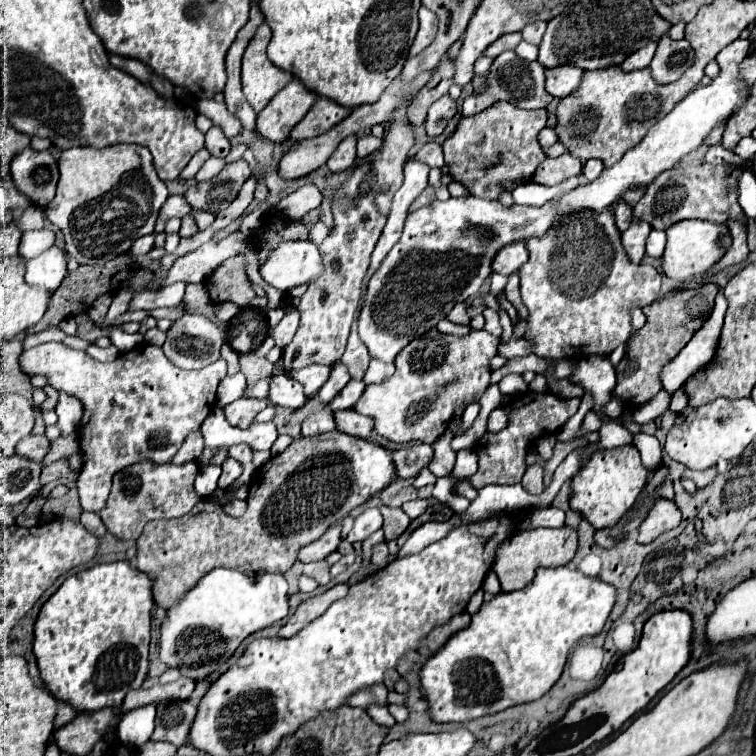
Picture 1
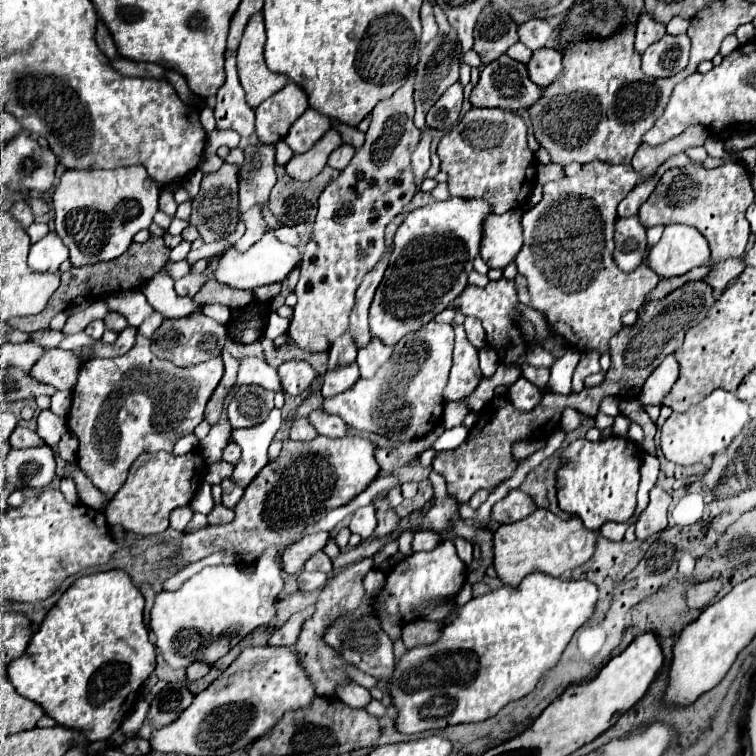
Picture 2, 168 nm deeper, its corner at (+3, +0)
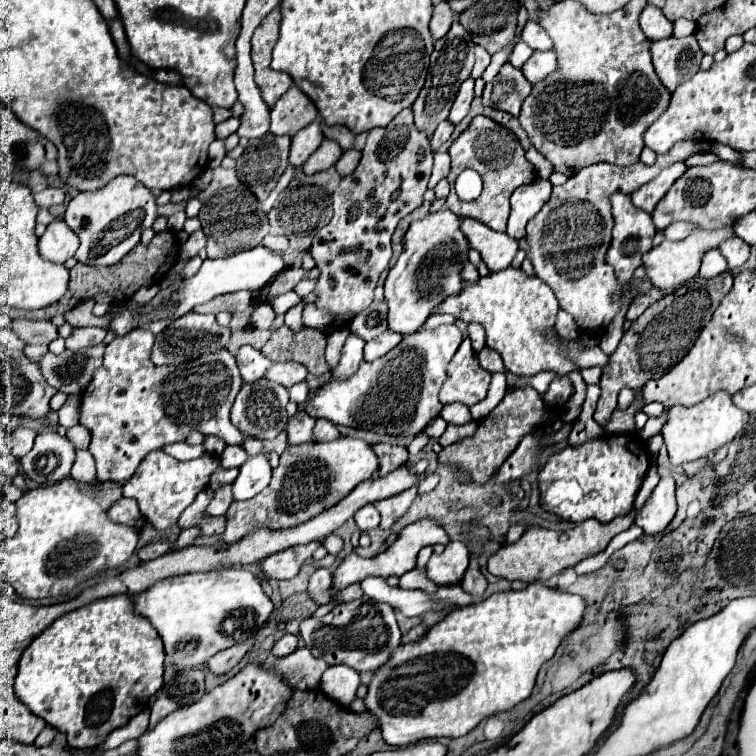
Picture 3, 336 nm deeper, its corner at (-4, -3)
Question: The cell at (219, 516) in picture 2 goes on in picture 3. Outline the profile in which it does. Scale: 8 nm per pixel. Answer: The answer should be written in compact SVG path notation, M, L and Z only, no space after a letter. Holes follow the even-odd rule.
M205 517L199 523L201 535L221 535L225 531L225 517Z

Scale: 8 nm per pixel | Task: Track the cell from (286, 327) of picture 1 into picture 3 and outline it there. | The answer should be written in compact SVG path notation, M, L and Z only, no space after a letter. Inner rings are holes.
M257 303L253 313L249 315L249 323L255 329L273 329L273 323L275 323L273 307L269 303Z

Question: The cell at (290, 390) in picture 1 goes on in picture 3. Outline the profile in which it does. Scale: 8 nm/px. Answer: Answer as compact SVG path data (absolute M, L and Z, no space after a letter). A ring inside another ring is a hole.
M251 345L241 347L235 357L237 357L237 365L239 365L239 371L241 371L241 377L245 383L253 383L253 381L261 379L271 365L271 361L267 357L263 357L261 351L253 349Z

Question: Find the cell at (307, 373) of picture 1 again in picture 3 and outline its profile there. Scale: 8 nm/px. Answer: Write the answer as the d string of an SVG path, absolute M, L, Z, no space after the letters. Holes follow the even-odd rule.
M277 361L277 363L273 363L269 369L267 369L267 375L265 375L265 379L269 379L269 381L275 381L275 383L279 383L279 385L283 385L283 387L293 387L295 383L299 383L299 381L303 381L305 377L307 377L307 367L303 367L301 363L295 363L295 361L285 361L285 363L281 363L281 361Z

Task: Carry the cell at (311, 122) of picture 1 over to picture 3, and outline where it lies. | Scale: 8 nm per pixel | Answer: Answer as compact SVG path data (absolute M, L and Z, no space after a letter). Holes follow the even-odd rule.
M319 121L303 127L299 133L295 133L291 137L291 155L289 155L289 165L293 165L295 169L299 169L307 159L309 155L321 145L323 141L323 133L321 133L321 127L319 127Z

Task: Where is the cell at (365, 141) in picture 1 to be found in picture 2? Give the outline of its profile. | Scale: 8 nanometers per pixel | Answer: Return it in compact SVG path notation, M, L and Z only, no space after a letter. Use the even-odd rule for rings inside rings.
M334 122L334 128L342 134L342 140L344 140L344 142L348 142L348 144L352 144L356 150L358 150L358 146L362 146L362 144L364 144L364 140L366 140L364 132L360 132L360 130L358 130L358 128L354 128L354 126Z

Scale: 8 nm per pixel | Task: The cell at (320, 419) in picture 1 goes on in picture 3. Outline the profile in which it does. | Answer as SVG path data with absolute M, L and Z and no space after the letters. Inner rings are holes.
M297 411L287 423L287 439L289 439L289 443L291 445L309 443L311 433L313 433L313 425L315 425L315 419L309 413Z

